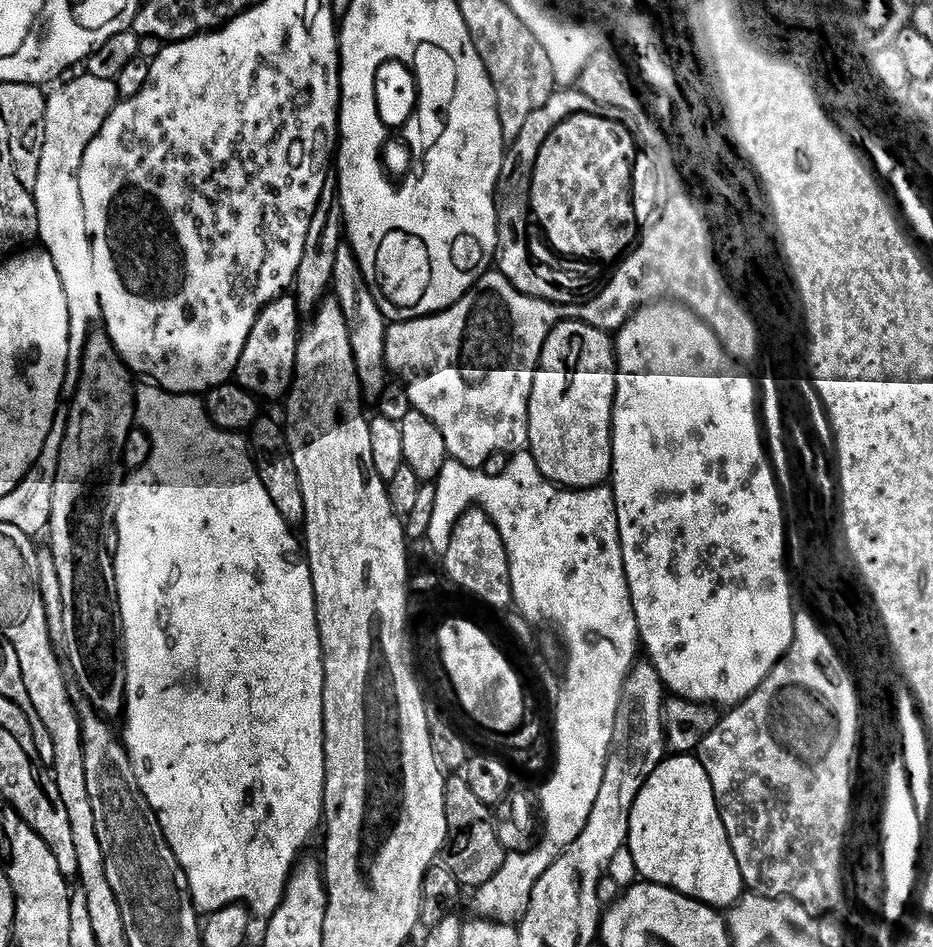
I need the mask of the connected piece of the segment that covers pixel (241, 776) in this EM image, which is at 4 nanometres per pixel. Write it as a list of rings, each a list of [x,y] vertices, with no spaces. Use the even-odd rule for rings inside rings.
[[[144,382],[144,383],[141,383],[141,384],[144,384],[144,385],[142,385],[142,386],[141,386],[141,388],[140,388],[140,385],[139,385],[139,387],[137,387],[137,388],[136,388],[136,389],[135,389],[135,394],[136,394],[136,424],[137,424],[137,425],[139,425],[139,427],[140,427],[140,428],[141,428],[141,429],[143,429],[143,431],[145,431],[145,432],[147,432],[147,433],[148,433],[148,438],[149,438],[149,440],[151,440],[151,441],[152,441],[152,452],[151,452],[151,454],[149,454],[149,456],[148,456],[148,461],[147,461],[147,462],[145,462],[145,463],[144,463],[144,464],[143,464],[143,465],[142,465],[142,466],[141,466],[141,468],[138,468],[138,469],[135,469],[135,471],[133,471],[133,472],[132,472],[132,473],[131,473],[131,475],[129,475],[129,476],[132,476],[132,477],[130,477],[130,478],[129,478],[129,480],[128,480],[128,477],[127,477],[127,480],[126,480],[126,483],[125,483],[125,484],[124,484],[124,485],[123,485],[123,487],[121,487],[121,490],[120,490],[120,494],[119,494],[119,497],[118,497],[118,503],[117,503],[117,506],[116,506],[116,514],[115,514],[115,517],[114,517],[114,529],[115,529],[115,528],[116,528],[116,548],[115,548],[115,544],[114,544],[114,563],[115,563],[115,566],[116,566],[116,593],[117,593],[117,594],[118,594],[118,602],[119,602],[119,603],[120,603],[120,626],[121,626],[121,629],[122,629],[122,643],[123,643],[123,645],[124,645],[124,669],[125,669],[125,670],[126,670],[126,707],[125,707],[125,709],[124,709],[124,711],[123,711],[123,713],[122,713],[122,721],[123,721],[123,720],[124,720],[124,732],[123,732],[123,731],[122,731],[122,743],[123,743],[123,746],[124,746],[124,748],[125,748],[125,749],[126,749],[126,751],[127,751],[127,752],[128,752],[128,757],[129,757],[129,758],[130,758],[130,762],[131,762],[131,763],[132,763],[132,765],[133,765],[133,766],[134,766],[134,778],[138,778],[138,786],[139,786],[139,787],[140,787],[140,789],[141,789],[141,790],[142,790],[142,794],[143,794],[143,795],[144,795],[144,797],[145,797],[145,798],[147,798],[147,799],[148,799],[148,801],[149,801],[149,802],[150,802],[150,806],[151,806],[151,807],[152,807],[152,809],[153,809],[153,810],[154,810],[154,811],[156,811],[156,817],[157,817],[157,818],[158,818],[158,822],[159,822],[159,823],[160,823],[160,825],[161,825],[161,826],[162,826],[162,830],[163,830],[163,831],[164,831],[164,837],[165,837],[165,838],[166,838],[166,842],[167,842],[167,843],[168,843],[168,845],[169,845],[169,846],[170,846],[170,847],[172,847],[172,852],[173,852],[173,853],[174,853],[174,855],[175,855],[175,856],[176,856],[176,857],[177,857],[177,858],[178,858],[178,862],[179,862],[179,863],[180,863],[180,865],[181,865],[181,866],[182,866],[182,870],[183,870],[183,871],[184,871],[184,873],[185,873],[185,874],[186,874],[186,878],[187,878],[187,879],[188,879],[188,892],[189,892],[189,893],[190,893],[190,895],[191,895],[191,896],[192,896],[192,904],[193,904],[193,906],[195,906],[195,908],[196,908],[196,911],[197,911],[197,913],[200,913],[200,914],[211,914],[211,913],[213,913],[213,912],[217,912],[217,911],[218,911],[218,910],[222,910],[222,909],[223,909],[223,908],[225,908],[225,907],[226,907],[226,906],[230,906],[230,905],[231,905],[231,904],[242,904],[242,905],[244,905],[244,907],[245,907],[245,908],[247,908],[247,909],[248,909],[248,911],[249,911],[249,913],[251,913],[251,915],[252,915],[252,916],[253,916],[253,917],[256,917],[256,918],[259,918],[259,916],[261,916],[261,918],[267,918],[267,917],[270,917],[270,916],[272,916],[272,915],[274,915],[274,913],[275,913],[275,912],[276,912],[276,911],[277,911],[277,910],[278,910],[278,906],[279,906],[279,905],[280,905],[280,903],[281,903],[281,902],[282,902],[282,898],[283,898],[283,897],[284,897],[284,894],[283,894],[283,892],[284,892],[284,890],[285,890],[285,888],[286,888],[286,886],[287,886],[287,885],[288,885],[288,879],[290,879],[290,878],[291,878],[291,876],[292,876],[292,870],[293,870],[293,868],[295,868],[295,866],[296,866],[296,861],[297,861],[297,860],[299,860],[299,859],[300,859],[300,857],[301,857],[301,855],[302,855],[302,853],[303,853],[303,852],[304,852],[304,851],[305,851],[305,849],[307,849],[307,848],[304,848],[304,847],[306,847],[306,846],[307,846],[307,844],[308,844],[308,839],[310,839],[310,838],[311,838],[311,836],[312,836],[312,835],[314,835],[314,834],[315,834],[315,832],[316,832],[316,831],[318,831],[318,830],[319,830],[319,831],[321,831],[321,828],[322,828],[322,821],[323,821],[323,818],[324,818],[324,783],[325,783],[325,782],[326,782],[326,754],[325,754],[325,753],[324,753],[324,651],[323,651],[323,650],[322,650],[322,642],[321,642],[321,641],[320,641],[320,631],[319,631],[319,630],[318,630],[318,618],[317,618],[317,617],[316,617],[316,599],[315,599],[315,598],[314,598],[314,582],[313,582],[313,581],[312,581],[312,571],[311,571],[311,570],[310,570],[310,566],[309,566],[309,565],[308,565],[308,561],[307,561],[307,559],[306,559],[306,552],[305,552],[305,549],[304,549],[304,548],[303,548],[303,547],[302,547],[302,544],[301,544],[301,541],[300,541],[300,540],[299,540],[299,539],[298,539],[298,536],[297,536],[297,533],[296,533],[296,536],[295,536],[295,534],[294,534],[294,533],[292,533],[292,532],[295,532],[295,531],[294,531],[294,528],[293,528],[293,525],[290,525],[290,524],[287,524],[287,523],[286,523],[286,521],[285,521],[285,520],[284,520],[284,519],[283,519],[283,518],[282,518],[282,514],[278,514],[278,509],[276,509],[276,507],[274,507],[274,502],[270,502],[270,494],[266,494],[266,486],[262,486],[262,478],[261,478],[261,477],[260,477],[260,475],[259,475],[259,474],[258,474],[258,473],[256,473],[256,462],[255,462],[255,460],[253,460],[253,459],[252,459],[252,453],[251,453],[251,451],[250,451],[250,448],[249,448],[249,445],[248,445],[248,444],[247,444],[247,443],[246,443],[246,440],[245,440],[245,437],[244,437],[244,436],[243,436],[243,435],[240,435],[240,434],[237,434],[237,433],[234,433],[234,432],[224,432],[224,431],[222,431],[222,430],[221,430],[221,428],[216,428],[216,427],[215,427],[215,426],[213,426],[213,424],[212,424],[212,419],[211,419],[211,418],[209,418],[209,417],[208,417],[208,412],[207,412],[207,410],[206,410],[206,409],[204,409],[204,401],[203,401],[203,399],[201,399],[201,397],[200,397],[200,396],[199,396],[199,395],[196,395],[196,394],[177,394],[177,393],[175,393],[175,392],[166,392],[166,391],[164,391],[164,389],[163,389],[163,388],[161,388],[161,387],[159,387],[159,386],[157,386],[157,385],[155,385],[155,384],[153,384],[153,383],[151,383],[151,382]]]

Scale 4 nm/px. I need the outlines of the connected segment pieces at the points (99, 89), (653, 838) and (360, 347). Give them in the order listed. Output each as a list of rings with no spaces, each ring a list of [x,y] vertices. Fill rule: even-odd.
[[[82,74],[77,80],[62,85],[56,93],[51,93],[48,96],[49,109],[76,109],[65,116],[49,115],[43,129],[44,149],[40,152],[40,165],[36,168],[34,195],[40,227],[38,240],[39,243],[44,243],[41,244],[43,251],[48,252],[50,258],[54,258],[54,266],[58,266],[58,278],[62,278],[62,290],[66,290],[66,306],[70,306],[70,358],[64,379],[64,396],[68,398],[78,390],[88,336],[102,320],[98,288],[94,286],[92,239],[88,236],[86,214],[82,210],[80,163],[84,154],[80,150],[87,148],[92,137],[96,135],[98,117],[108,116],[116,109],[117,103],[115,80],[96,78],[89,74]],[[68,148],[77,148],[77,152],[68,152]]]
[[[669,755],[656,767],[654,774],[646,778],[630,814],[626,852],[632,855],[633,866],[644,875],[641,877],[647,883],[673,888],[678,894],[717,910],[731,908],[745,895],[742,870],[738,870],[738,858],[734,858],[726,826],[720,817],[714,786],[710,786],[710,774],[706,774],[702,762],[695,755]]]
[[[346,242],[338,246],[331,291],[334,293],[335,300],[342,306],[342,314],[346,316],[350,350],[354,350],[354,366],[358,374],[360,391],[365,401],[374,402],[390,383],[385,352],[389,321],[384,319],[382,310],[378,310],[378,302],[374,302],[374,294],[370,294],[368,283],[365,282],[362,270],[356,261],[356,255],[352,253],[352,247]]]

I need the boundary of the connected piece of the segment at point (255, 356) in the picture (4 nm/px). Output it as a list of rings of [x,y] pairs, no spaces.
[[[285,294],[271,300],[258,314],[250,338],[238,358],[235,383],[252,393],[261,401],[276,400],[287,397],[292,391],[292,382],[296,379],[296,351],[302,335],[302,315],[296,304],[295,295]]]

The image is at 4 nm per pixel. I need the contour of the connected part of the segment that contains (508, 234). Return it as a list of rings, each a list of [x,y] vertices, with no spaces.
[[[558,90],[542,106],[542,110],[534,110],[522,126],[522,134],[507,145],[502,170],[496,183],[496,259],[500,271],[505,278],[524,296],[537,296],[540,300],[548,300],[551,304],[560,304],[560,292],[552,292],[552,284],[542,284],[532,276],[532,268],[528,268],[528,252],[524,252],[524,204],[528,204],[528,176],[532,176],[532,160],[536,160],[536,148],[540,148],[540,132],[548,132],[556,120],[564,120],[568,112],[576,112],[576,108],[584,108],[584,112],[596,112],[596,116],[604,116],[608,120],[617,117],[615,108],[594,102],[594,98],[586,98],[579,90]]]

